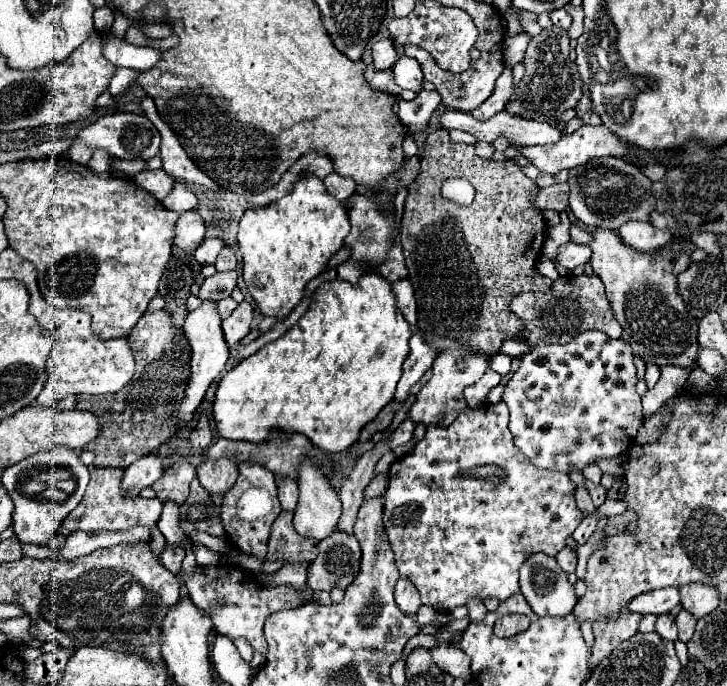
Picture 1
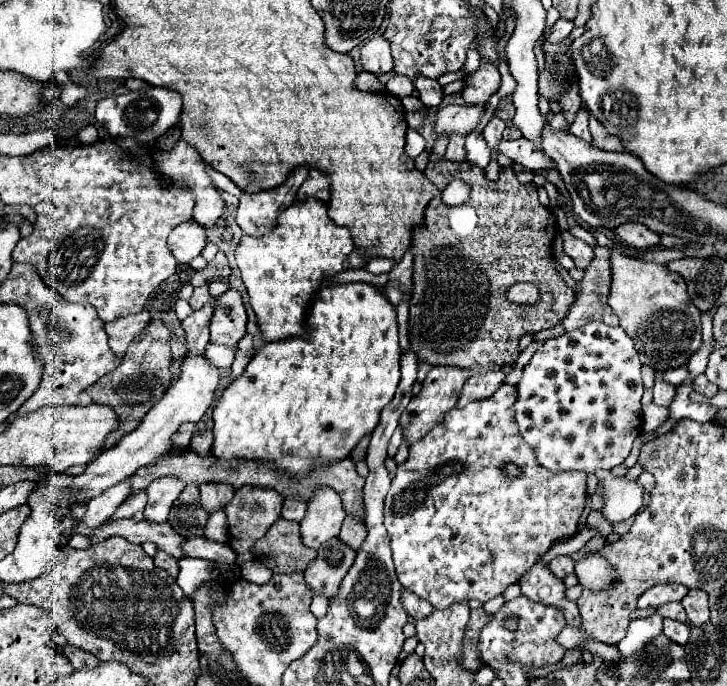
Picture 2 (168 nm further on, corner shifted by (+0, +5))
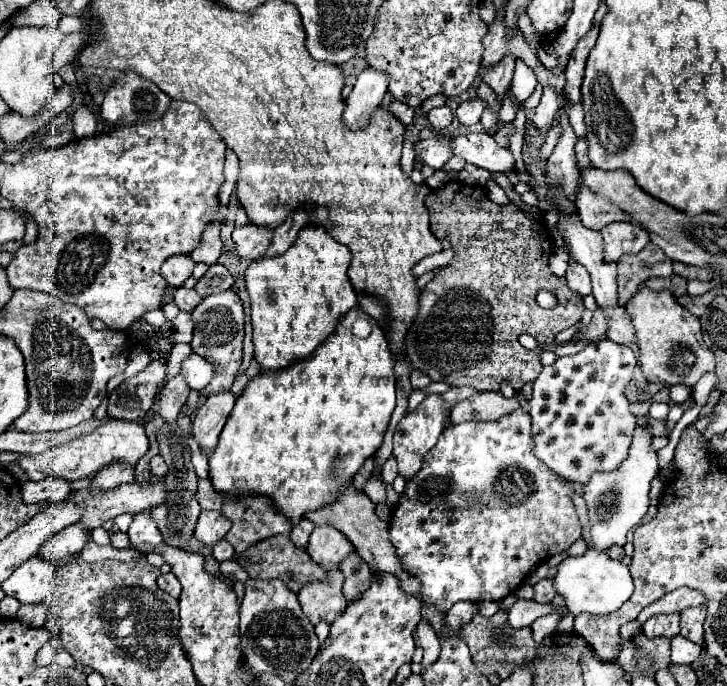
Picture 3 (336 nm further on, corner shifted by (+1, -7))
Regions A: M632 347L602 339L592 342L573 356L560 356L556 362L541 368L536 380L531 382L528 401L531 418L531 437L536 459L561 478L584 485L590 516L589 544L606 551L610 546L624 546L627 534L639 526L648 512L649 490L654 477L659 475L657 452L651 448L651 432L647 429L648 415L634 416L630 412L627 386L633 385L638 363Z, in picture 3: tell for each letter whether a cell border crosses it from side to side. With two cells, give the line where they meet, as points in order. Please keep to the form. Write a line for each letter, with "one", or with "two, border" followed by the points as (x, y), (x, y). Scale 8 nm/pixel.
A: two, border (637, 416), (627, 457), (611, 472), (596, 472), (585, 485)

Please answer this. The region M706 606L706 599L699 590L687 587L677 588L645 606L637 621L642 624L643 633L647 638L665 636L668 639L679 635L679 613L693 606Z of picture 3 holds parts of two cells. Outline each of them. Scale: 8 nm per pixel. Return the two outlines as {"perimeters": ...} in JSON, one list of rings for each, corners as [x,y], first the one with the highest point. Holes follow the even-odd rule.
{"perimeters":[[[[687,587],[677,588],[677,590],[673,590],[659,600],[645,606],[638,614],[637,621],[643,625],[652,616],[681,613],[688,607],[702,605],[706,606],[706,599],[699,590]]],[[[679,613],[652,616],[643,624],[643,633],[650,639],[658,636],[671,639],[679,635],[679,621]]]]}

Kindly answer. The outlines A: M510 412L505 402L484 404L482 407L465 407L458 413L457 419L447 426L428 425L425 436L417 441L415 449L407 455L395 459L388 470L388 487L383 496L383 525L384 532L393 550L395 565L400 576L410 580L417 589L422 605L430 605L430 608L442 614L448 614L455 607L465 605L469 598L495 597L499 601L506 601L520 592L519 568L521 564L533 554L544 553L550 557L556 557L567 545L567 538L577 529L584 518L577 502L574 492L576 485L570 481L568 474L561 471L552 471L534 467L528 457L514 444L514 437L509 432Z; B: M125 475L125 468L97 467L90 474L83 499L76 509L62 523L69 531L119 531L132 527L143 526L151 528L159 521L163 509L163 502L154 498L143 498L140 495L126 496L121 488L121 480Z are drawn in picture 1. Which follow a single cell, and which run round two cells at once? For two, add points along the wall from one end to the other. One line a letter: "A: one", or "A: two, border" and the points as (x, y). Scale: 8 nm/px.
A: one
B: one

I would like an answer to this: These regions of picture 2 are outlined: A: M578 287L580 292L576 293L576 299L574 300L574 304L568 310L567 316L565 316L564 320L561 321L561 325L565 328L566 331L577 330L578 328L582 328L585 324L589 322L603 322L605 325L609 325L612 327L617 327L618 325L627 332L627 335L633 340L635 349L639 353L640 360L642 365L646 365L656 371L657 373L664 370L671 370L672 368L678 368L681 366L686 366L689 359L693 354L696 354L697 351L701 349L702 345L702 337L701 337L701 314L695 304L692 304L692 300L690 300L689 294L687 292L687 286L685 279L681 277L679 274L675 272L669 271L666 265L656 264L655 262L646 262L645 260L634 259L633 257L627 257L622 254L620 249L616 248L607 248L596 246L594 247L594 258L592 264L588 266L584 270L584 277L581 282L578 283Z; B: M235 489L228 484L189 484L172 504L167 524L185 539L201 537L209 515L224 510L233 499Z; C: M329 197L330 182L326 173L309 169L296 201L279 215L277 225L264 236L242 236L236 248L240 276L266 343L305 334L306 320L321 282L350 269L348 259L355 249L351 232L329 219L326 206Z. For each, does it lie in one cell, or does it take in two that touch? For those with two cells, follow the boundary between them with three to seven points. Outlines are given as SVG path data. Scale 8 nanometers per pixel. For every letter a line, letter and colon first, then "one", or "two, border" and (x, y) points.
A: two, border (612, 249), (609, 255), (611, 282), (609, 284), (607, 303), (617, 316), (619, 324)
B: two, border (198, 485), (199, 503), (208, 515)
C: two, border (296, 201), (314, 197), (325, 203)

